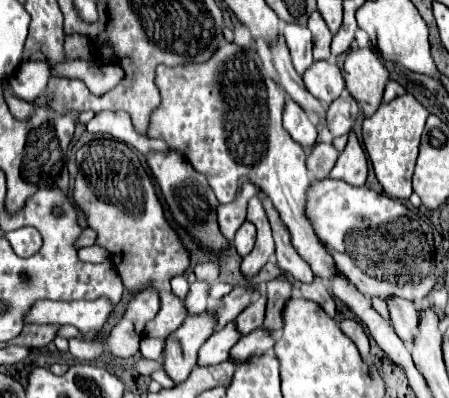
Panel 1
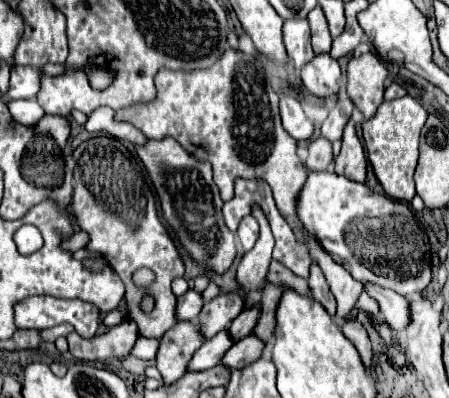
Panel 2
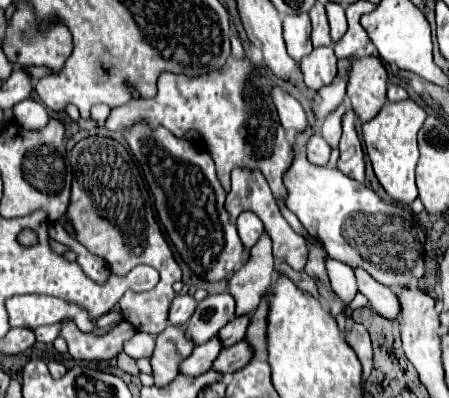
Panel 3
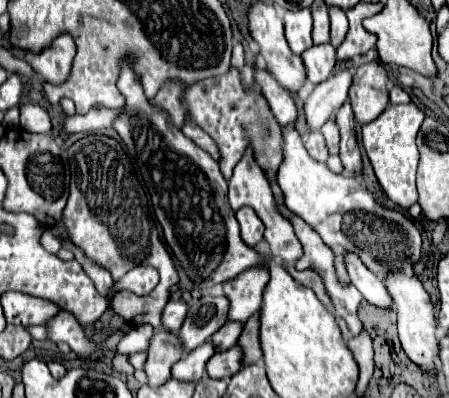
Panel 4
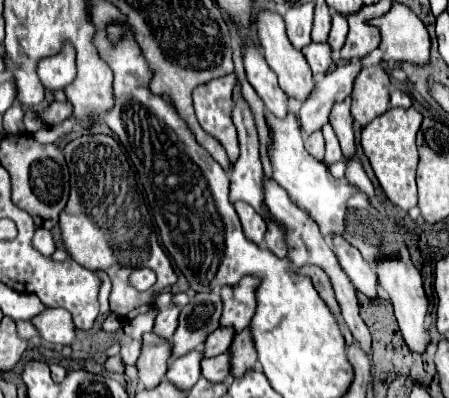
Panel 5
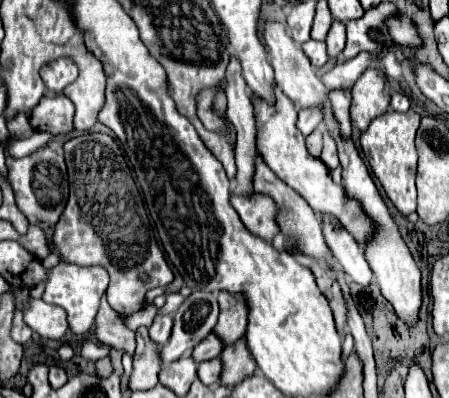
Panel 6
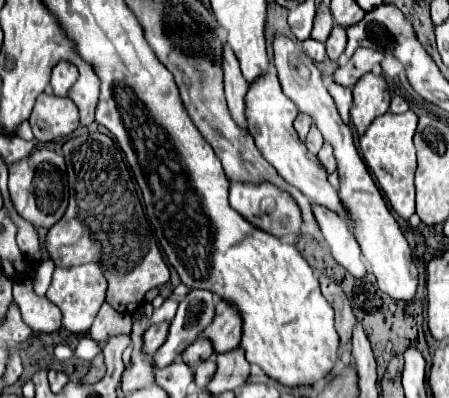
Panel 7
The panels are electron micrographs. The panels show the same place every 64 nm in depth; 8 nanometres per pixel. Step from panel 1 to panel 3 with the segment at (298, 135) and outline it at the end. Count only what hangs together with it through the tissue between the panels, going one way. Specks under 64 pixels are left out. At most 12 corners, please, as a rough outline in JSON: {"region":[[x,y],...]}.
{"region":[[272,88],[284,130],[304,132],[308,118],[300,102]]}

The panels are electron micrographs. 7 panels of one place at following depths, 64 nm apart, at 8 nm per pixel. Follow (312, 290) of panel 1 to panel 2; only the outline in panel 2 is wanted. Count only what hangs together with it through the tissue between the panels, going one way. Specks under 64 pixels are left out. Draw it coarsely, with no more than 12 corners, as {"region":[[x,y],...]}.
{"region":[[314,262],[310,268],[310,296],[330,314],[336,314],[336,300],[328,282]]}

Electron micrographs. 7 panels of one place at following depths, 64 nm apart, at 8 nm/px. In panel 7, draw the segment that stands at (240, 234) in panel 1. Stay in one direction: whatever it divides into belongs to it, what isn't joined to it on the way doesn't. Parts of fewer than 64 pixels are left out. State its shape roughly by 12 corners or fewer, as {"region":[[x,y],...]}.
{"region":[[230,184],[230,206],[272,236],[300,234],[300,210],[272,184]]}

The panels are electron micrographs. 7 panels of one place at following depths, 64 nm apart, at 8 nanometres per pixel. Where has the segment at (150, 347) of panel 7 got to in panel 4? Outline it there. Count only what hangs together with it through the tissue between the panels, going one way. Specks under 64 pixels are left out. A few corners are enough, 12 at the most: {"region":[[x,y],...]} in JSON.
{"region":[[170,300],[162,314],[162,324],[178,332],[188,314],[188,302]]}

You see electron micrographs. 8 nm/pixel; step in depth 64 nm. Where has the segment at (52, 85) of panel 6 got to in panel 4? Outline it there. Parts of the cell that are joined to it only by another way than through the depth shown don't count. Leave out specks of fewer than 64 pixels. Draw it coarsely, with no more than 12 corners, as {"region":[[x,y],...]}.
{"region":[[10,34],[2,42],[24,58],[42,80],[60,84],[68,78],[76,54],[70,34],[60,34],[38,54],[14,48]]}

